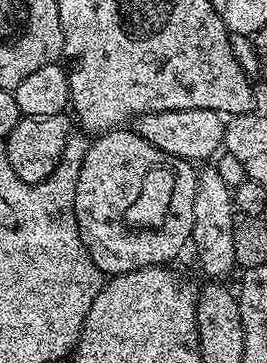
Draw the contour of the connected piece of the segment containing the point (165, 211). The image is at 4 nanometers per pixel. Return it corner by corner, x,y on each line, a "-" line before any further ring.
118,126
111,132
102,132
90,143
87,154
83,158
83,170
79,170
79,182
75,182
75,222
79,226
79,238
87,250
87,254
95,262
95,266
106,277
122,276
135,270
144,268
160,268
172,265
173,259
184,250
185,244
192,238
192,219
194,217
194,201
197,184
198,169
188,160
180,160
171,154
163,154
151,142
125,126

